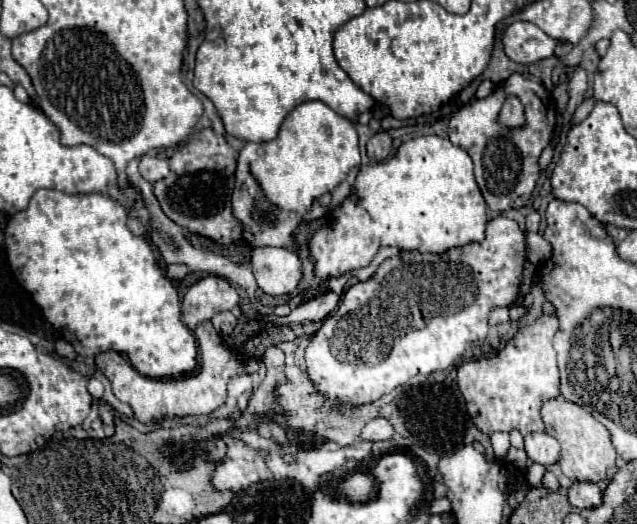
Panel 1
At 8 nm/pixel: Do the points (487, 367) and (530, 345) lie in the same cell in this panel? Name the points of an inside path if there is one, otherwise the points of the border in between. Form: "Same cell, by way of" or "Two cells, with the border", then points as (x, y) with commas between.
Same cell, by way of (502, 366)

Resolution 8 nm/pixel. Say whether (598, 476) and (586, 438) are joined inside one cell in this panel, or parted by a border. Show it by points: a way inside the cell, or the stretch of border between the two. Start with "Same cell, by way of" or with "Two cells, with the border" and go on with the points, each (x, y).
Same cell, by way of (586, 460)

